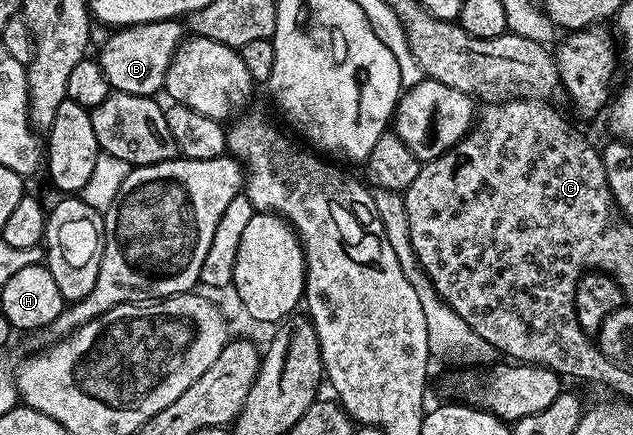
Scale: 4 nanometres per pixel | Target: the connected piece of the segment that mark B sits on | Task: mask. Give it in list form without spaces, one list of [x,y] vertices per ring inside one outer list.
[[[163,19],[122,27],[109,35],[112,36],[98,54],[98,62],[102,65],[102,73],[106,73],[109,88],[122,93],[159,96],[164,90],[170,61],[186,38],[185,24],[180,19]]]

